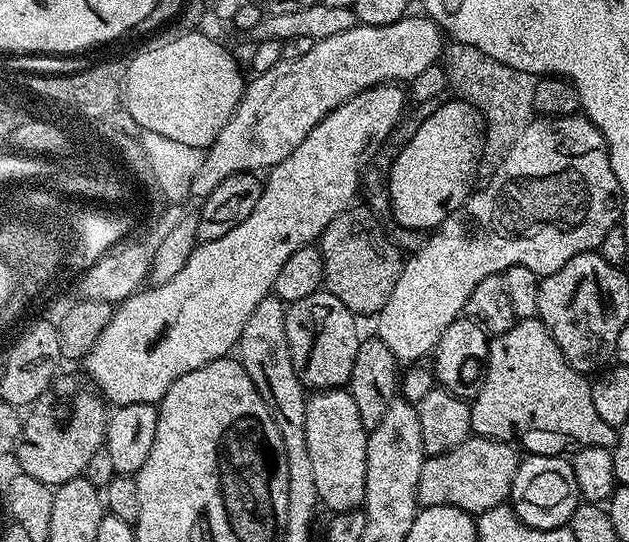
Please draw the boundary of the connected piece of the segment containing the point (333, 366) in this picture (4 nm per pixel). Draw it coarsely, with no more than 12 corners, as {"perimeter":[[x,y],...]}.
{"perimeter":[[325,289],[287,306],[303,387],[349,384],[360,342],[353,311]]}

